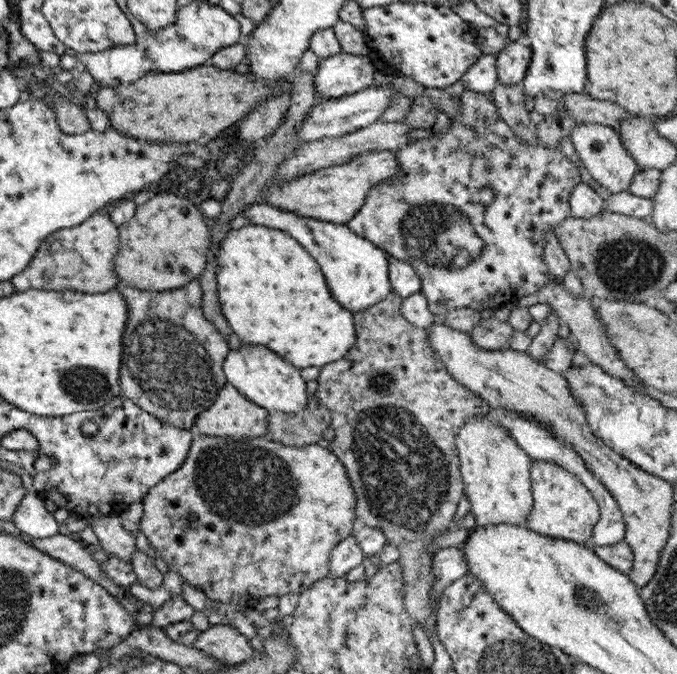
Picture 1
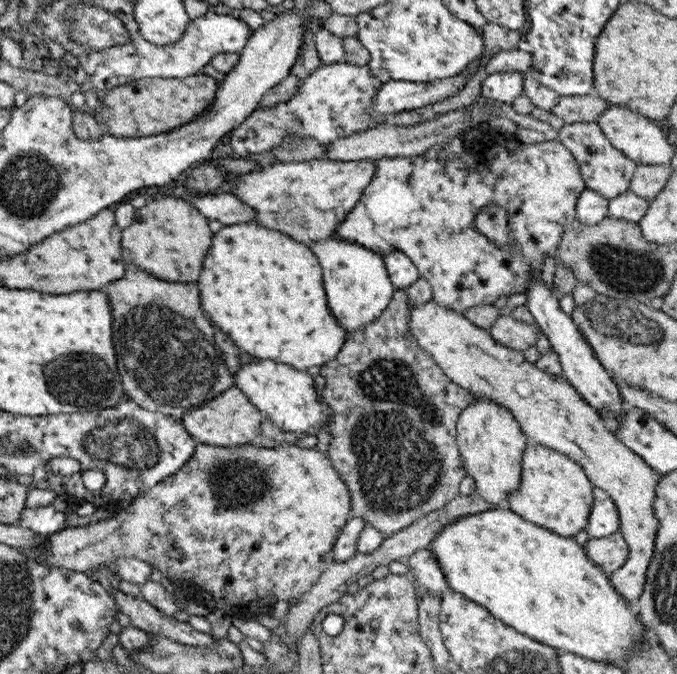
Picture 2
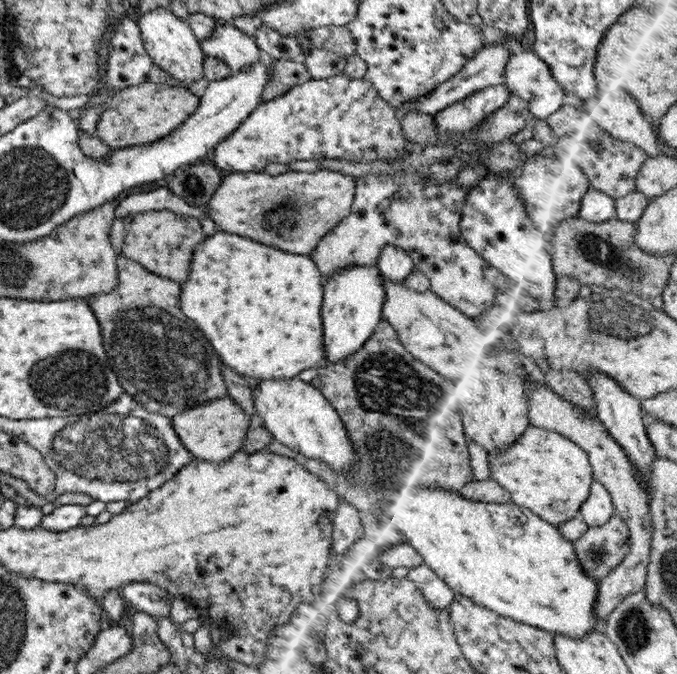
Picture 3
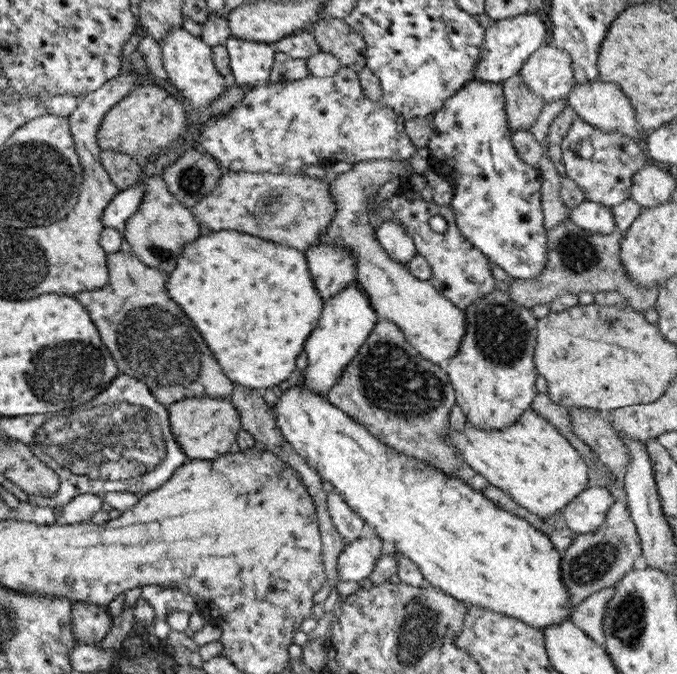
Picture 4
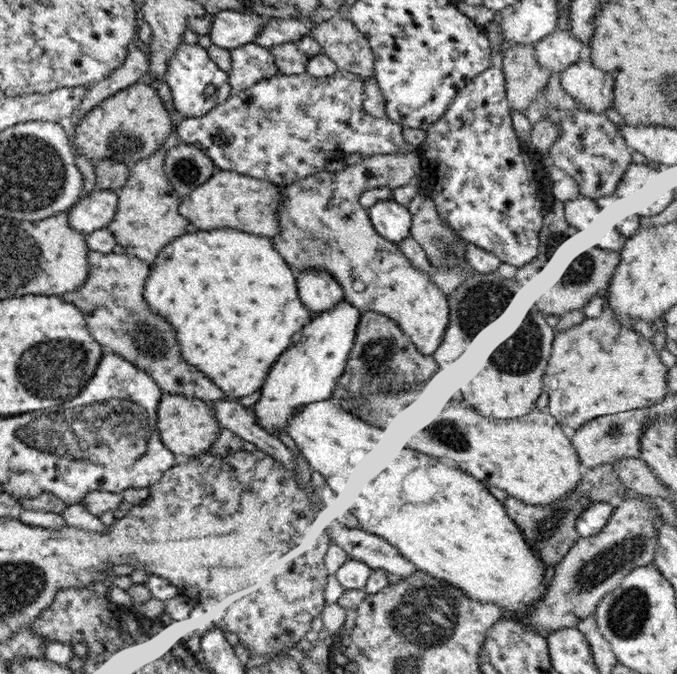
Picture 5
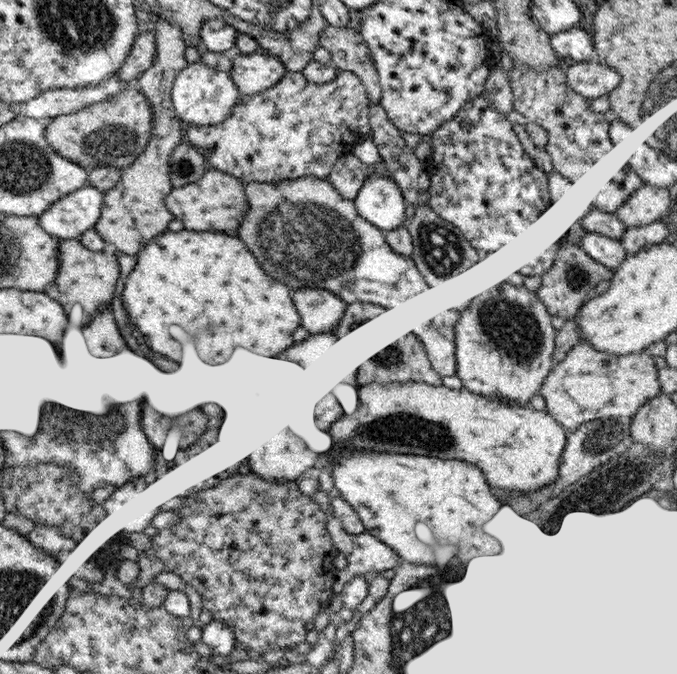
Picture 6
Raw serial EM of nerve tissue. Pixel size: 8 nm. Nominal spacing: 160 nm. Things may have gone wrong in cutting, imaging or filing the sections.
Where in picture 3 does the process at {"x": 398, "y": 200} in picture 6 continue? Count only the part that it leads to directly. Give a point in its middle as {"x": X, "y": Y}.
{"x": 393, "y": 264}

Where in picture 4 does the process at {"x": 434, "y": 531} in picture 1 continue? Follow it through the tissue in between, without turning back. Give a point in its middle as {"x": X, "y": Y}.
{"x": 387, "y": 388}

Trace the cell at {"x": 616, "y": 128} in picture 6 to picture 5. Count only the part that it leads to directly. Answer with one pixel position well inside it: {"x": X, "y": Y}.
{"x": 661, "y": 145}

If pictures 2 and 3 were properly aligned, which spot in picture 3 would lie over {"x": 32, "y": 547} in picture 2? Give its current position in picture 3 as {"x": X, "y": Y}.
{"x": 29, "y": 552}

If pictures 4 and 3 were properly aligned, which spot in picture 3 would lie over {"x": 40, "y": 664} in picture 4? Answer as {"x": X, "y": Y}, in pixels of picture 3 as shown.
{"x": 37, "y": 669}

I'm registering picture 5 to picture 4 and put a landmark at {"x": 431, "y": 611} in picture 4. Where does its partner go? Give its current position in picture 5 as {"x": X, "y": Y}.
{"x": 433, "y": 614}

